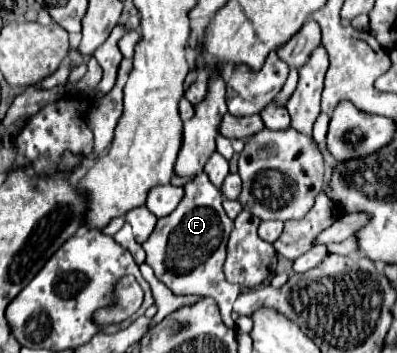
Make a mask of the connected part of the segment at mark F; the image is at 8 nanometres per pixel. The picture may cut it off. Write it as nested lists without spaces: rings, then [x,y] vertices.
[[[198,172],[190,182],[184,184],[184,198],[176,210],[164,218],[158,218],[154,232],[142,244],[146,252],[146,264],[152,266],[156,278],[164,282],[174,294],[200,294],[214,298],[220,306],[222,321],[234,328],[232,304],[240,294],[236,284],[230,284],[222,276],[222,264],[226,258],[226,242],[234,222],[222,208],[222,194],[210,182],[204,172]]]

